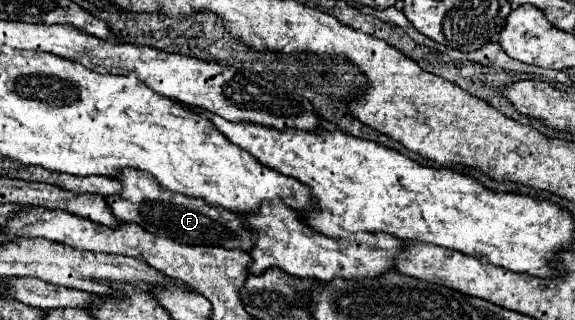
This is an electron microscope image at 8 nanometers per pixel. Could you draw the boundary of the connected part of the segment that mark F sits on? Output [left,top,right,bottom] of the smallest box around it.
[105,168,255,250]

